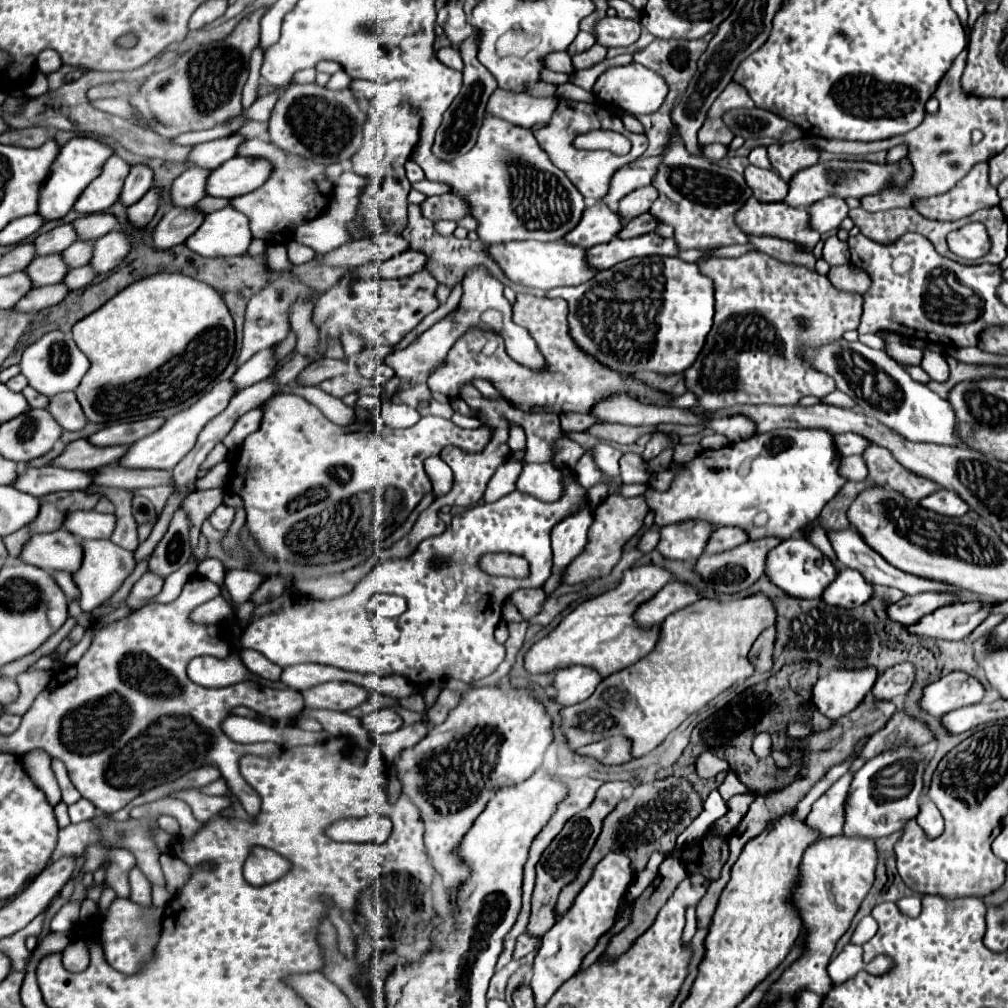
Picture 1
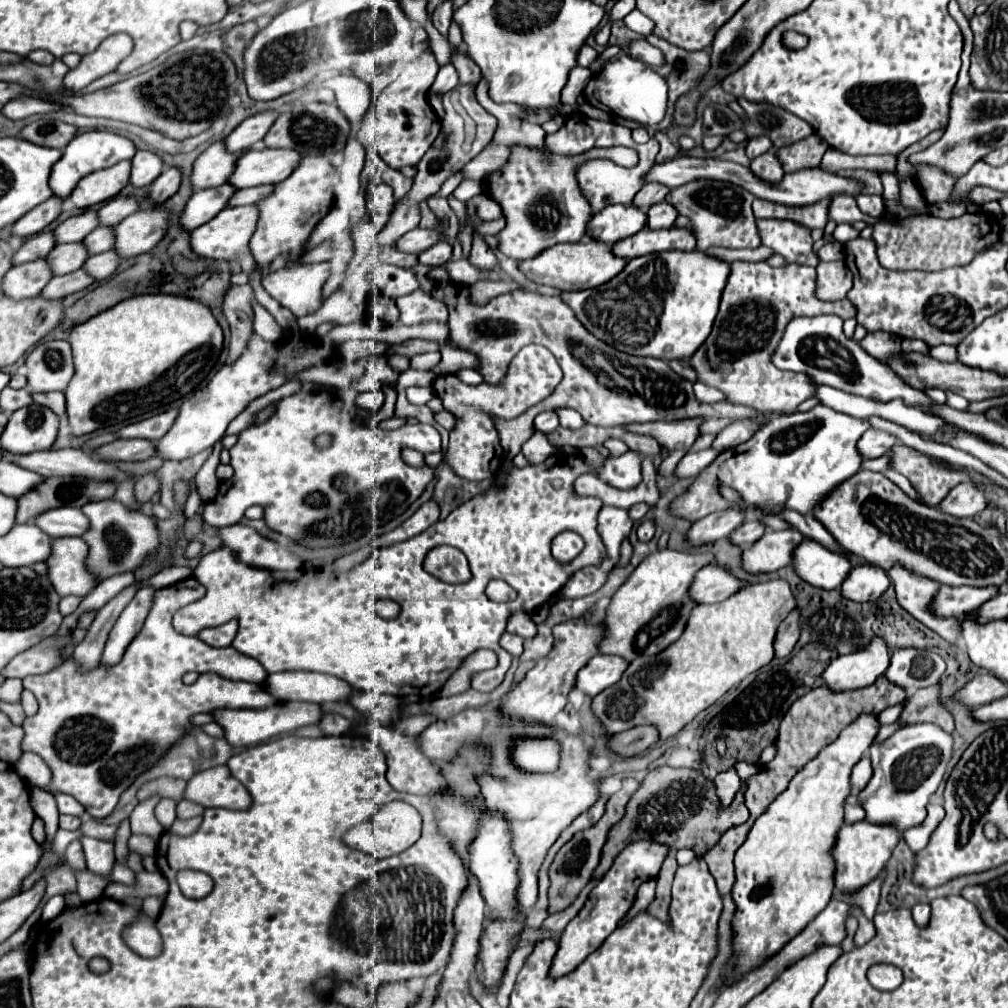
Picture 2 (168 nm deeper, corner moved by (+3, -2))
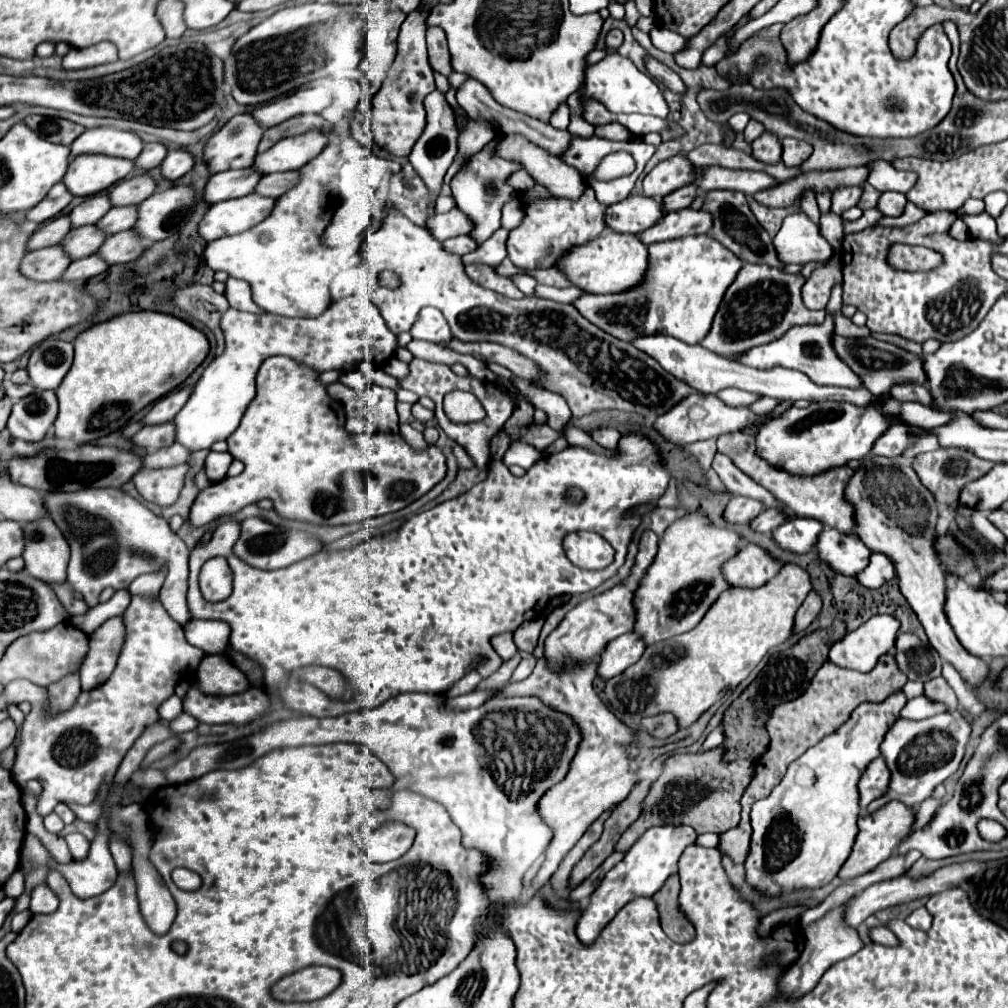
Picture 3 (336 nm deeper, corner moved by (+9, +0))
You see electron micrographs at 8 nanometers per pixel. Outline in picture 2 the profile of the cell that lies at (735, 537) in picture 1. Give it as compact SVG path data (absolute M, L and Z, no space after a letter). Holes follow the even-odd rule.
M752 519L752 521L744 521L738 529L732 531L732 535L730 535L728 539L730 539L732 545L738 545L738 547L752 545L754 541L758 541L758 539L762 537L764 529L766 529L766 527L764 527L760 521L756 521L756 519Z

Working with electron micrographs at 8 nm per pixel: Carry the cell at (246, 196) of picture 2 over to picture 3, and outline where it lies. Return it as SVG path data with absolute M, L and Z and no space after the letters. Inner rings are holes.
M284 171L284 173L270 173L264 175L262 181L256 187L256 193L280 197L286 191L290 191L300 181L300 171Z

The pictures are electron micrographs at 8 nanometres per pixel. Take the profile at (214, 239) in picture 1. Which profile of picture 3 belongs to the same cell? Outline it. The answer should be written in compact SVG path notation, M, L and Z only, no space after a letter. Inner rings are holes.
M250 193L246 197L228 199L212 205L206 217L200 223L200 235L206 241L214 241L226 235L236 235L264 221L272 209L276 199Z

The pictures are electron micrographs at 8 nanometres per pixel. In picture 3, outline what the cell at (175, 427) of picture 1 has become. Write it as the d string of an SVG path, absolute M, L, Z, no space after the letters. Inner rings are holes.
M344 297L334 301L316 319L290 319L278 315L252 315L228 309L220 319L226 349L216 357L194 387L192 397L176 415L176 441L190 451L210 449L212 443L228 439L254 399L254 379L264 359L272 355L288 355L314 367L318 373L338 369L356 369L362 361L382 365L398 349L398 337L386 327L380 309L368 297Z

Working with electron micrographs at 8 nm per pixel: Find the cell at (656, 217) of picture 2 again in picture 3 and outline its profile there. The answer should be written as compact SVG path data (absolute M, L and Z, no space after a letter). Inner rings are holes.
M686 185L686 187L680 187L674 193L666 195L664 197L666 211L678 211L678 209L690 207L692 201L694 201L694 197L696 197L696 191L698 191L698 185Z

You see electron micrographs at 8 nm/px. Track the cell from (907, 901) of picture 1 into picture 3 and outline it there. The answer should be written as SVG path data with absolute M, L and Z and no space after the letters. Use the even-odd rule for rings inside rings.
M920 907L918 911L914 911L914 913L906 919L906 923L908 923L910 927L914 927L914 929L928 931L930 925L932 925L932 915L926 911L926 907Z

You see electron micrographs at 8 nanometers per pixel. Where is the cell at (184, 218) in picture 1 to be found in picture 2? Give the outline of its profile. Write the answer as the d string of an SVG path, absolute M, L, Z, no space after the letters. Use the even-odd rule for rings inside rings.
M220 185L216 189L194 191L194 195L188 199L188 203L180 215L180 227L190 233L196 227L204 225L208 219L212 219L226 207L228 197L234 191L236 189L232 189L232 185Z

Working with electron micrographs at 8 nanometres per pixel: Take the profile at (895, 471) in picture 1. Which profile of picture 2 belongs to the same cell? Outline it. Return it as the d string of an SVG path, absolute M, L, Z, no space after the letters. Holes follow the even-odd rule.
M898 443L890 451L890 469L908 477L924 503L932 507L936 507L952 487L964 481L964 473L956 473L952 467L942 469L930 461L928 455Z

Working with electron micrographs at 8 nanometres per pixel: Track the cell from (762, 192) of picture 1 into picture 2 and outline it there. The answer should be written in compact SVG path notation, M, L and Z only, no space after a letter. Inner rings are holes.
M774 149L768 151L768 153L764 153L764 157L756 157L756 159L752 161L750 169L752 169L752 173L754 173L758 179L762 179L762 181L766 181L766 183L780 183L780 179L784 177L782 165L780 165L780 161L776 159Z

